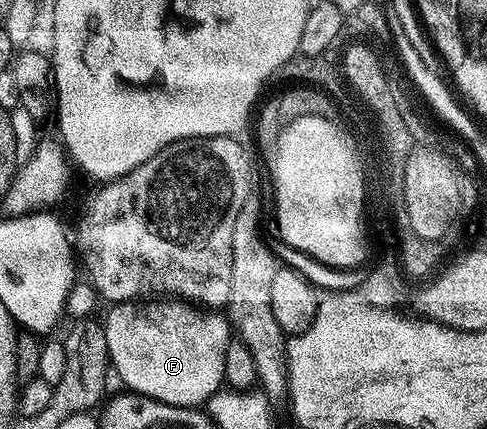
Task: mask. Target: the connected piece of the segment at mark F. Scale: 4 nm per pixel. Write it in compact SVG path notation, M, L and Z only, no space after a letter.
M161 296L156 300L115 302L103 317L107 352L112 369L126 382L134 394L153 398L168 406L200 407L222 389L225 382L223 356L231 337L231 323L224 313L213 308L202 308L189 300Z

